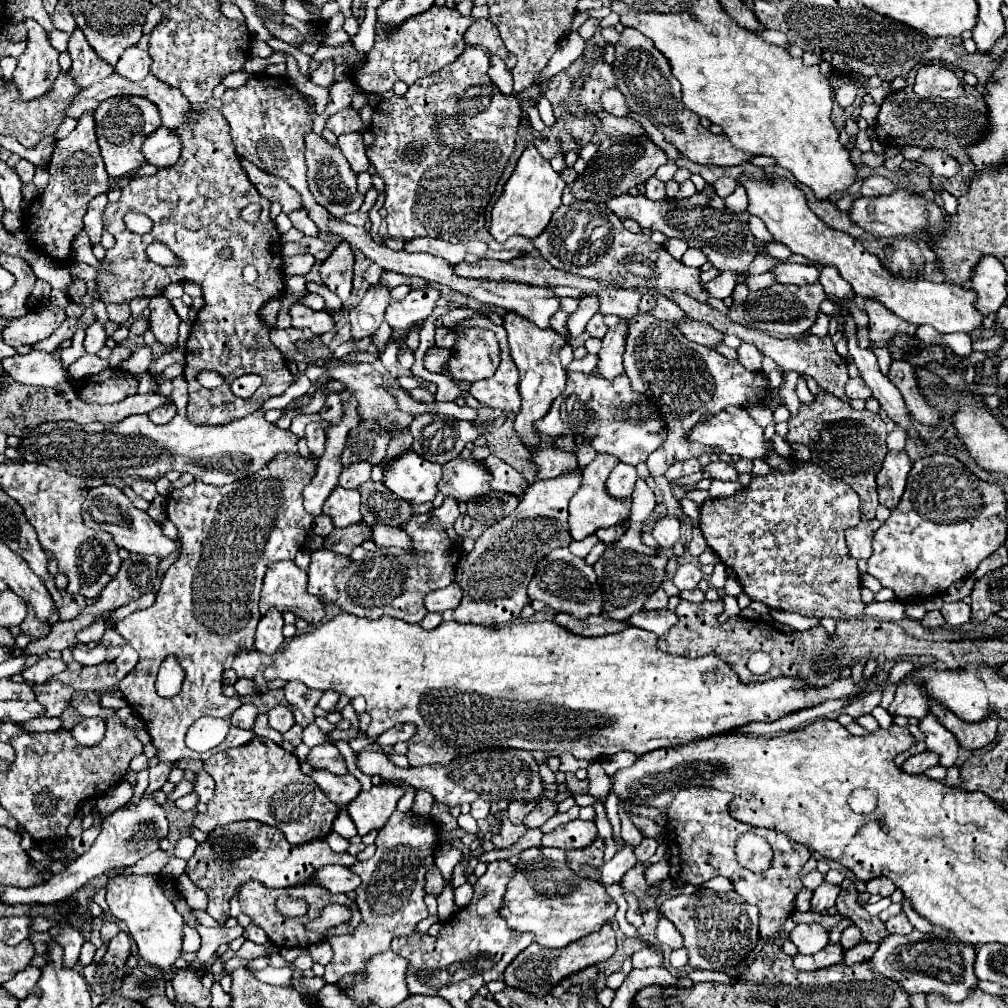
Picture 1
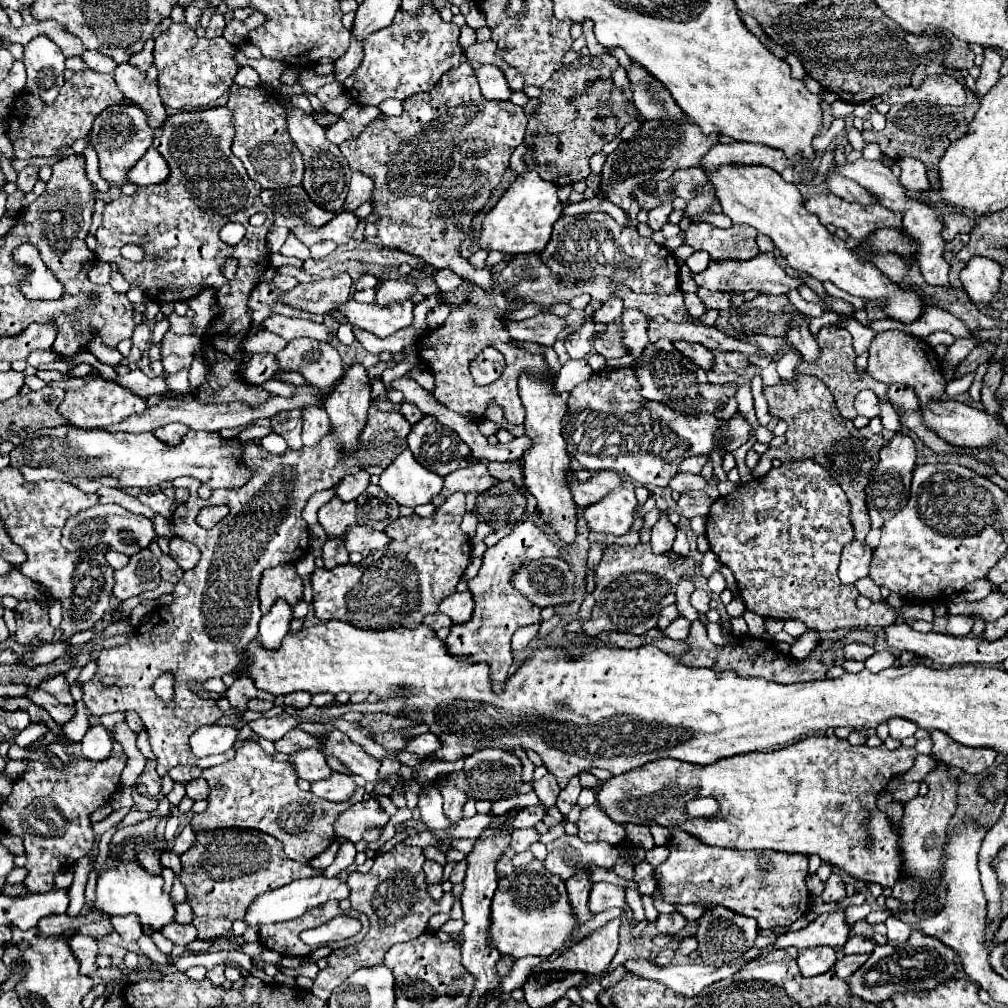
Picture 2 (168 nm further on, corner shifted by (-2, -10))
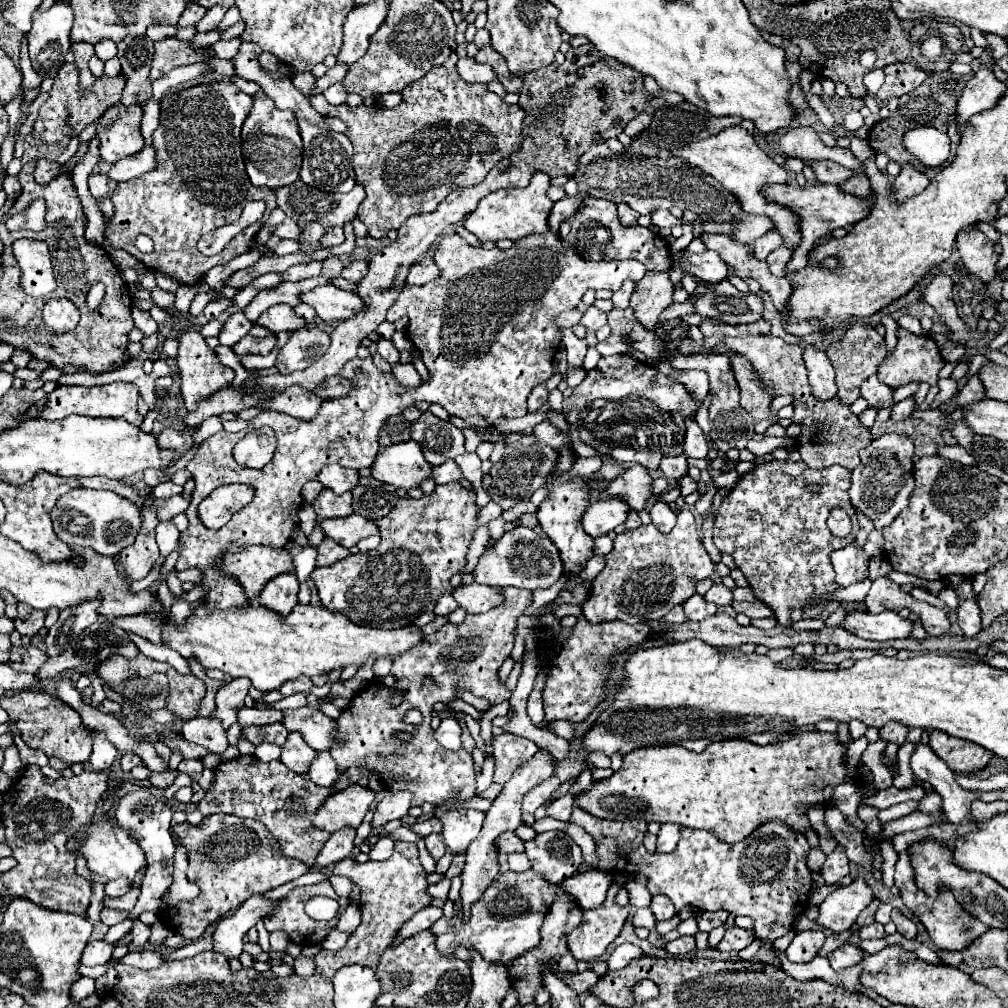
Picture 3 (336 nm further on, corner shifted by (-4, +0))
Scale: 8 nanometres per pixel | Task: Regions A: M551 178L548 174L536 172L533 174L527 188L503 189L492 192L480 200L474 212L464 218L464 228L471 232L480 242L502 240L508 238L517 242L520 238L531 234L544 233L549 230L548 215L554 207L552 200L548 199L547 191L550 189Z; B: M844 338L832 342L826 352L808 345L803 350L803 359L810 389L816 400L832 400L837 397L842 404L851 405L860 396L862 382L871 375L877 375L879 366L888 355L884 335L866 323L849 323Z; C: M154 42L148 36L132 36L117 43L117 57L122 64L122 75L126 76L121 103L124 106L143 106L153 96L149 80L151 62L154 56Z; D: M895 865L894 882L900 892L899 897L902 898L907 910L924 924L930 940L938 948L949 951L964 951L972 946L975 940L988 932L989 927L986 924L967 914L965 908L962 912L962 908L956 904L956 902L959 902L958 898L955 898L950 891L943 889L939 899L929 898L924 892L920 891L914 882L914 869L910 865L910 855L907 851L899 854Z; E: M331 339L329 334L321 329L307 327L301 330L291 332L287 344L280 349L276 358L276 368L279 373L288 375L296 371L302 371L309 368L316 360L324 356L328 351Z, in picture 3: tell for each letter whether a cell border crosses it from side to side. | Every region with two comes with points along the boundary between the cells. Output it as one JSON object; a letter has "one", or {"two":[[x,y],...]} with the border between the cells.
{"A":"one","B":{"two":[[827,351],[827,358],[834,370],[837,396]]},"C":"one","D":"one","E":"one"}

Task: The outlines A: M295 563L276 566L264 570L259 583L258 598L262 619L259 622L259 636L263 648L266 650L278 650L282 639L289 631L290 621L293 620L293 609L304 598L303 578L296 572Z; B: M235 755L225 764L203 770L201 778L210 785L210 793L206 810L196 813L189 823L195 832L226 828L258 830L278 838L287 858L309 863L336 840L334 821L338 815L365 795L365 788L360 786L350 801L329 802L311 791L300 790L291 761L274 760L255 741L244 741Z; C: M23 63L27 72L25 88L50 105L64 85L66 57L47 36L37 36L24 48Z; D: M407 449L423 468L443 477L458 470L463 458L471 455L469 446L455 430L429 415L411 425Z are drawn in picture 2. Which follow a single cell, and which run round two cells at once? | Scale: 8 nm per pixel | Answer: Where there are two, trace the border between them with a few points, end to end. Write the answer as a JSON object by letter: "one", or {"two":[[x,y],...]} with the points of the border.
{"A":{"two":[[292,609],[283,599],[279,598],[262,615]]},"B":"one","C":"one","D":"one"}

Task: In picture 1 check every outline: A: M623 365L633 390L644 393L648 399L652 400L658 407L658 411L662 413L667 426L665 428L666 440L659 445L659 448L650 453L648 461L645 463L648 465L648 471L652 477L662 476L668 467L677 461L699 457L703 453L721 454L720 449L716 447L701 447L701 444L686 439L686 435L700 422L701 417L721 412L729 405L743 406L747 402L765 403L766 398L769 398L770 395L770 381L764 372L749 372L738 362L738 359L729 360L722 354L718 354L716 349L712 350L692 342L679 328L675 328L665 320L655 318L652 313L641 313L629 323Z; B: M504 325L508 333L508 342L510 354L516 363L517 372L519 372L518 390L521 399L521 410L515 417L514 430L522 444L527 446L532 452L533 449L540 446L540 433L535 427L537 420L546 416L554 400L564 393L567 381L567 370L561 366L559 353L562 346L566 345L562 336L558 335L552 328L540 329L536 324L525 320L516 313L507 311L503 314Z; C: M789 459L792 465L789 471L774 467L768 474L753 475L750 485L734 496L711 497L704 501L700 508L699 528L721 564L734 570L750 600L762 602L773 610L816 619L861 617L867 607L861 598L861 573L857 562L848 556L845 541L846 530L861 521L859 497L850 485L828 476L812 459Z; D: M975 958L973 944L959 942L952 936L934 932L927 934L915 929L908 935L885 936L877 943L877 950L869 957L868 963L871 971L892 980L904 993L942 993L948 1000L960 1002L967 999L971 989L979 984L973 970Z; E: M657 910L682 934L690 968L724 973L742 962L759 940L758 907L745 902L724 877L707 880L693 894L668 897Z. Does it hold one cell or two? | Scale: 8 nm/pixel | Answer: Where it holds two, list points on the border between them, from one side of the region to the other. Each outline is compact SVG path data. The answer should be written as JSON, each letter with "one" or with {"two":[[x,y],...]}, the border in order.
{"A":"one","B":"one","C":"one","D":"one","E":{"two":[[732,888],[730,891],[725,892],[709,888],[703,888],[699,891]]}}

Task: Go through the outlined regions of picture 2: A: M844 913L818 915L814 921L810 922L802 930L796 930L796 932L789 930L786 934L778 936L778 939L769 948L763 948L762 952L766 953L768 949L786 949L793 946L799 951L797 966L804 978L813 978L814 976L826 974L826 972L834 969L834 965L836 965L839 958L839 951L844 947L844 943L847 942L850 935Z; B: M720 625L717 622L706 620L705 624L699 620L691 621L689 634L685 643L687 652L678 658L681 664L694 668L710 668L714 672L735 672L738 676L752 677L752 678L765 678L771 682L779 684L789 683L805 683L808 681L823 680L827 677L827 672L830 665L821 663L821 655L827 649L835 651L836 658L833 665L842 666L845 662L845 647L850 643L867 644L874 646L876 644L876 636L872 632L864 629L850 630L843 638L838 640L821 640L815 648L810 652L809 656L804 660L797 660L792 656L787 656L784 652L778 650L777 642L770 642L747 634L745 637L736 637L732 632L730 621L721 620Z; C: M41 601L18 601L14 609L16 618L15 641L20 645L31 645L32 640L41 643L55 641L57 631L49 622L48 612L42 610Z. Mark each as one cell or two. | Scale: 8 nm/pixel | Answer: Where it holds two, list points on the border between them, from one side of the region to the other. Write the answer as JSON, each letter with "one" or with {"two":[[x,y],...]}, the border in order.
{"A":{"two":[[798,950],[827,945],[834,947],[838,951]]},"B":{"two":[[704,624],[707,637],[717,645],[722,645],[725,642],[720,632],[721,625]]},"C":"one"}

